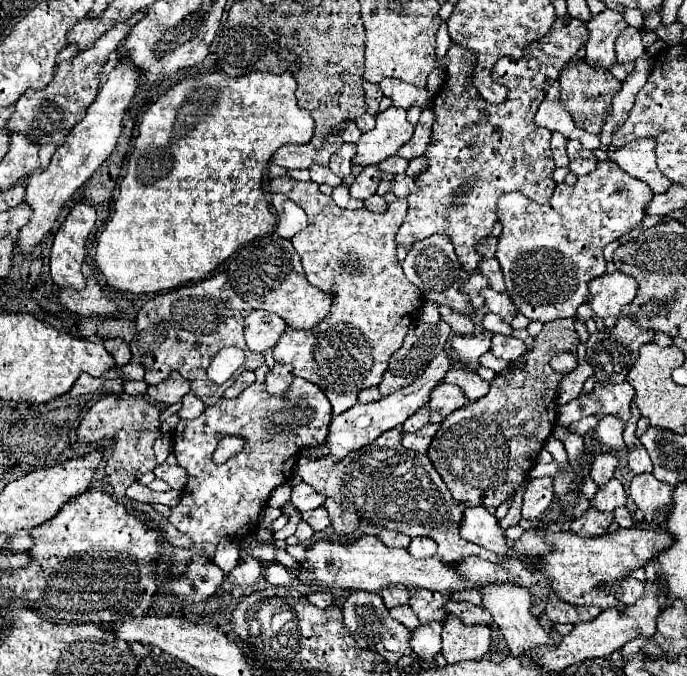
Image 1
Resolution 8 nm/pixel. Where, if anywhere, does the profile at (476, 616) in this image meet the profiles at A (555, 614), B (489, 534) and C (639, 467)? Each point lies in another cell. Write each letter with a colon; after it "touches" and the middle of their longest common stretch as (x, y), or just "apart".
A: apart
B: apart
C: apart

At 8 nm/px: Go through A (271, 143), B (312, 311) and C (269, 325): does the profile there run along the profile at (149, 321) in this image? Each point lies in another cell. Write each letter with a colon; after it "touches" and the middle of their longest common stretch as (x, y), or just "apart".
A: touches (165, 292)
B: touches (235, 291)
C: touches (243, 329)

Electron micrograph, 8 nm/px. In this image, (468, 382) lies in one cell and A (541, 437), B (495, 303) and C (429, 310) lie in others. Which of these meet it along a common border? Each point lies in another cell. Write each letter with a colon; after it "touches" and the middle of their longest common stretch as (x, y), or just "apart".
A: touches (483, 395)
B: apart
C: apart

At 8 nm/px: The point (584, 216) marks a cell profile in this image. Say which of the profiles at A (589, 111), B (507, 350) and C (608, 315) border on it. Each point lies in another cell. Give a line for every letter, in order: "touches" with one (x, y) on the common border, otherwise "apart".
A: apart
B: apart
C: touches (588, 284)

